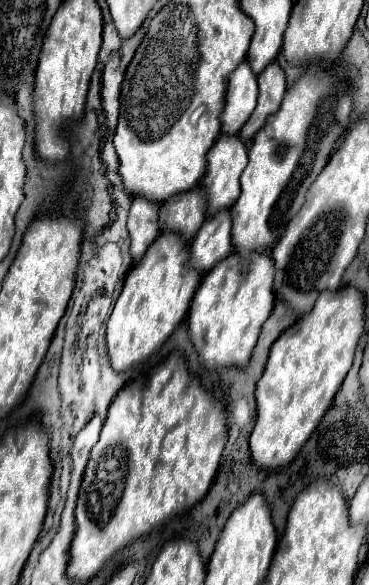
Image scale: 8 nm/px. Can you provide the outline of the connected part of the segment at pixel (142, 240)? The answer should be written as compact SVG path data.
M136 196L128 212L128 232L130 232L130 256L138 262L148 246L158 238L158 204Z

